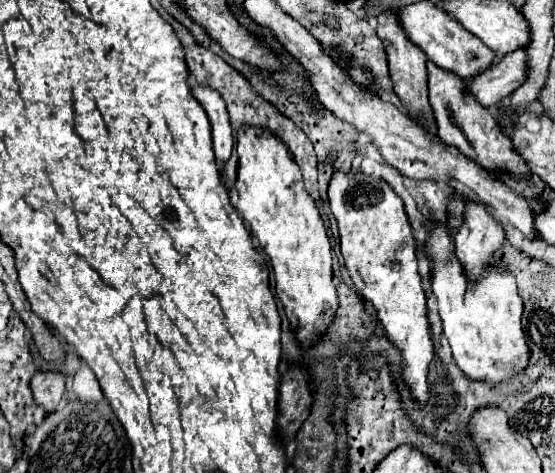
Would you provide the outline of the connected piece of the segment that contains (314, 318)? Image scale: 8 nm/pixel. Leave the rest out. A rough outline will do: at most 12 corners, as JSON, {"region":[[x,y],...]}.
{"region":[[236,136],[238,214],[296,340],[338,308],[330,240],[288,146]]}

